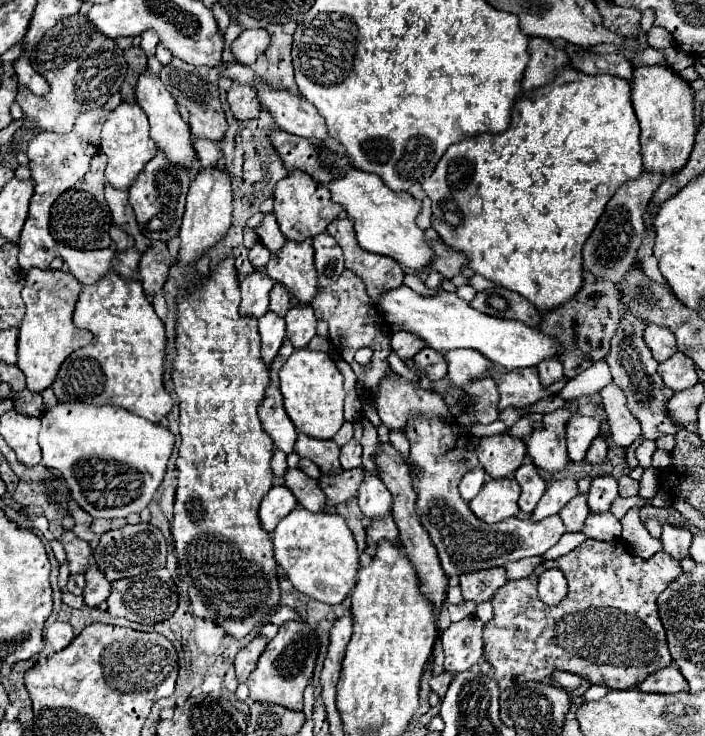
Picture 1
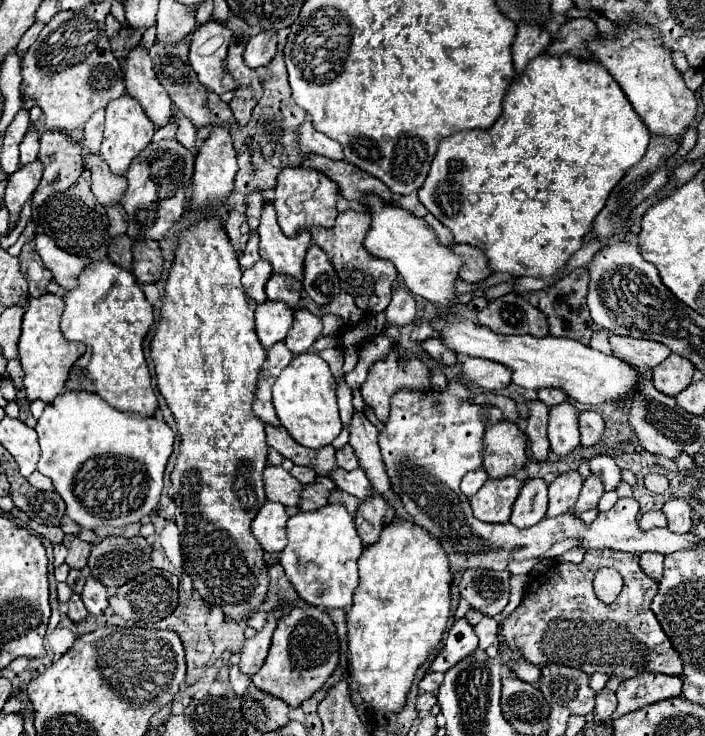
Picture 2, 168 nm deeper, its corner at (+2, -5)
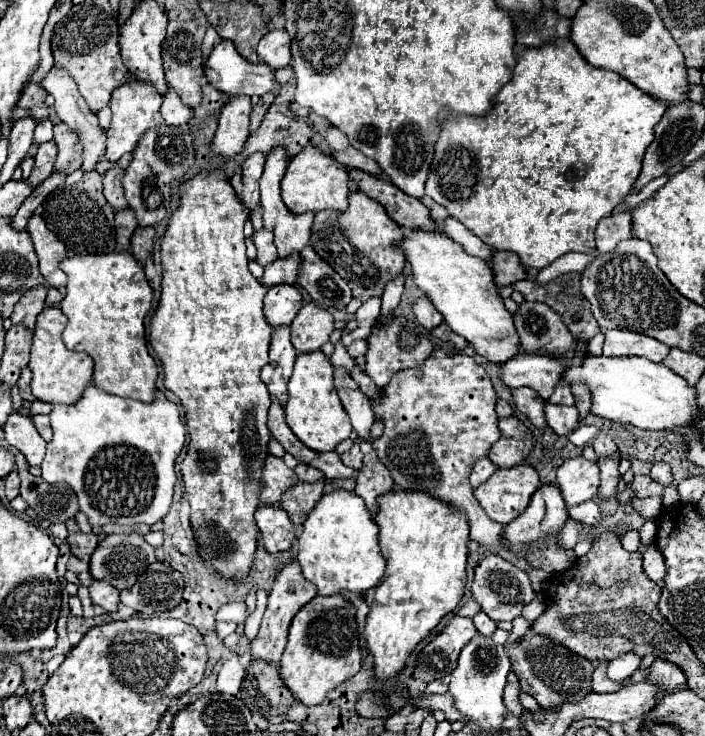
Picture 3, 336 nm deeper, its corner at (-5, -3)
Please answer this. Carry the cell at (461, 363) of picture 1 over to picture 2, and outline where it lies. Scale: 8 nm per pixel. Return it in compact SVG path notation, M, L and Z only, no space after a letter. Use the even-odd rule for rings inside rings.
M465 358L459 376L485 390L499 390L511 384L511 370L507 366L479 358Z

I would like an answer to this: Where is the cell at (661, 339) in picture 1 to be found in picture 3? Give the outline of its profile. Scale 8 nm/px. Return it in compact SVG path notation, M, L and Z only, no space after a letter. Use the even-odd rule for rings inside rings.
M606 330L604 356L644 356L652 362L662 362L670 348L650 336L630 330Z

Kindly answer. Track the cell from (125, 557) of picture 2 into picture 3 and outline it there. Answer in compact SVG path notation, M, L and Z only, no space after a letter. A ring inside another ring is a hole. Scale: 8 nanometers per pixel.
M112 534L106 536L98 548L94 550L92 558L90 558L90 574L94 580L104 580L108 584L112 584L118 590L130 588L134 586L134 582L146 572L146 568L156 562L154 556L154 548L144 540L144 536L140 534L130 534L130 536L120 536L120 534Z

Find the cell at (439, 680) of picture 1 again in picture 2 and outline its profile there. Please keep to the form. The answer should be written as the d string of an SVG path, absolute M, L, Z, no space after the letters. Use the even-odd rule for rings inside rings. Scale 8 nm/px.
M423 692L423 694L419 694L419 698L417 698L417 710L419 710L419 712L431 710L431 706L435 706L435 704L437 704L437 694L435 694L435 692Z

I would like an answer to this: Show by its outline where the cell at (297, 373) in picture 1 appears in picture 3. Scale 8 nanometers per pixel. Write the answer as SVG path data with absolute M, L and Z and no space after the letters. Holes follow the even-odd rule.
M320 350L306 352L296 358L294 372L288 382L288 402L284 406L286 422L298 440L314 452L330 452L352 434L350 418L346 410L342 410L342 402L332 384L332 372L334 368L330 360Z

